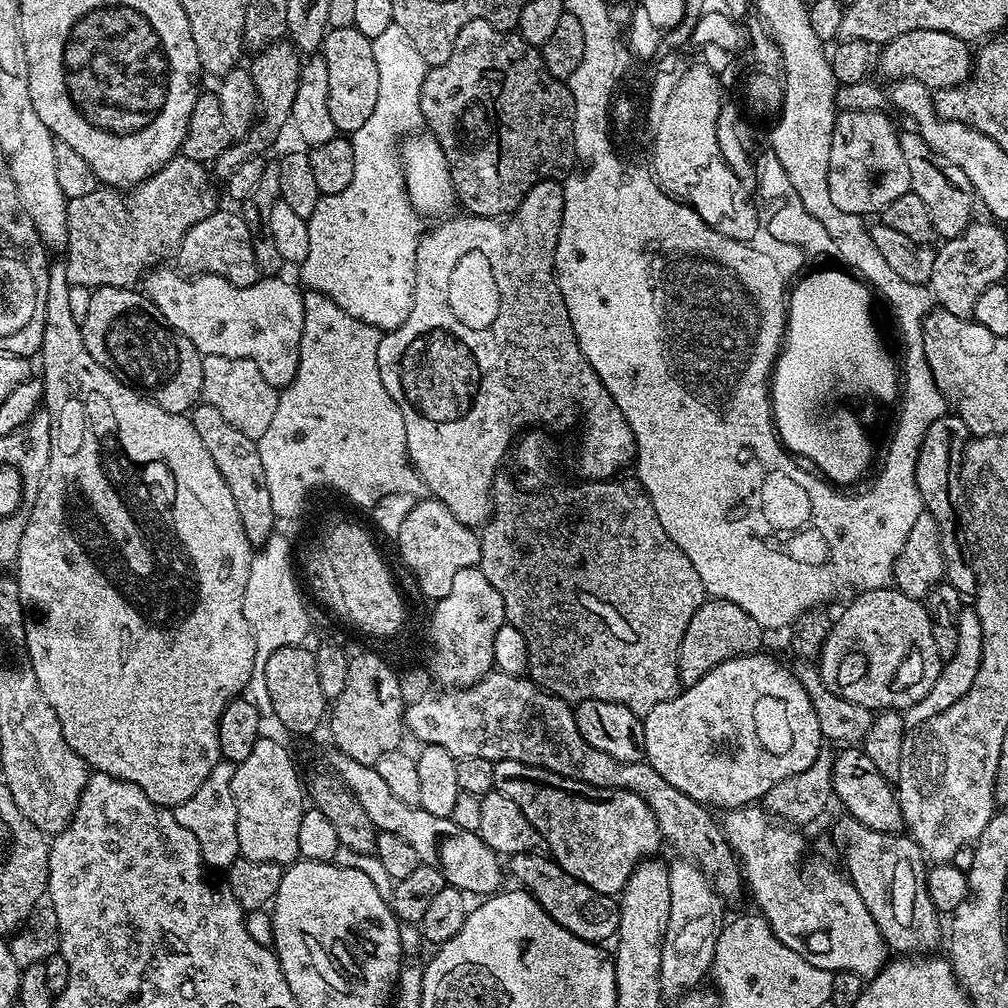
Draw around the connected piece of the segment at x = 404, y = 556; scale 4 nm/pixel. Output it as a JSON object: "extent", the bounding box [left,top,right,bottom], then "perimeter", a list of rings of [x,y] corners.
{"extent":[394,498,480,602],"perimeter":[[[435,498],[417,499],[413,508],[402,521],[394,544],[400,551],[400,560],[412,571],[420,592],[429,602],[446,598],[454,577],[461,570],[475,568],[480,562],[480,538],[473,529],[467,528],[442,501]]]}

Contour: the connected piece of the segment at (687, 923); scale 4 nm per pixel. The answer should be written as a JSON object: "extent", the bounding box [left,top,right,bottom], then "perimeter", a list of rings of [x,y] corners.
{"extent":[662,860,726,998],"perimeter":[[[691,860],[671,861],[670,922],[666,922],[666,938],[662,942],[662,990],[665,997],[679,998],[701,983],[712,970],[715,944],[726,923],[725,901],[712,889],[708,876]]]}

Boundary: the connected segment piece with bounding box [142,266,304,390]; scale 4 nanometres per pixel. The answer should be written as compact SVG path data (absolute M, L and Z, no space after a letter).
M156 266L151 269L143 277L142 288L149 300L154 302L154 306L158 306L160 315L164 317L174 330L178 330L186 338L190 338L190 342L194 342L196 349L204 356L225 356L226 358L246 358L250 362L254 362L254 366L258 366L258 370L262 370L262 378L266 378L266 382L270 382L270 386L274 386L278 390L288 387L288 384L298 370L298 358L300 357L300 343L302 342L302 322L304 321L304 297L301 289L295 283L291 284L288 280L276 280L280 278L261 278L255 284L251 284L248 288L239 288L230 283L226 278L221 276L193 276L189 278L187 275L181 274L175 267Z

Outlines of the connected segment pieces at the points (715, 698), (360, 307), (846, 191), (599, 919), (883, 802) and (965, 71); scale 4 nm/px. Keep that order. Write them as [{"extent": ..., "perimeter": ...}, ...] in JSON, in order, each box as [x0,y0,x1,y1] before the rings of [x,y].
[{"extent":[643,655,822,809],"perimeter":[[[764,655],[739,656],[714,666],[714,670],[707,672],[698,682],[687,685],[679,696],[670,698],[666,702],[658,702],[658,706],[654,706],[654,710],[650,710],[648,715],[643,717],[644,733],[646,734],[646,750],[644,751],[646,762],[654,771],[662,774],[662,778],[666,778],[666,782],[670,782],[670,786],[674,786],[674,790],[694,798],[700,804],[711,806],[713,809],[743,808],[763,801],[765,794],[776,783],[782,782],[782,778],[790,778],[790,774],[802,774],[802,770],[806,770],[806,766],[810,766],[816,761],[822,750],[818,714],[814,714],[814,706],[810,702],[806,690],[802,690],[791,667],[784,665],[783,668],[774,657]]]},{"extent":[298,23,426,333],"perimeter":[[[392,23],[390,26],[386,26],[385,32],[378,34],[378,38],[372,40],[372,45],[374,46],[374,62],[378,65],[378,102],[374,105],[374,114],[370,114],[370,118],[366,118],[366,126],[362,126],[359,130],[354,130],[350,134],[354,146],[354,178],[350,181],[350,186],[346,186],[346,190],[341,190],[338,194],[321,196],[318,206],[314,206],[314,214],[310,214],[308,219],[310,254],[306,254],[304,261],[298,265],[298,272],[300,272],[301,280],[299,280],[299,283],[305,289],[326,294],[326,298],[330,298],[339,308],[346,310],[346,314],[350,314],[350,318],[358,318],[358,322],[366,322],[370,326],[379,328],[381,333],[386,333],[400,328],[402,322],[406,322],[406,318],[410,318],[410,310],[414,306],[416,251],[422,235],[422,227],[420,228],[422,220],[416,209],[408,201],[408,192],[404,188],[404,165],[400,163],[398,149],[405,138],[413,135],[419,129],[416,127],[421,127],[424,124],[422,110],[420,109],[420,95],[422,94],[422,82],[424,81],[426,65],[422,54],[418,54],[418,49],[414,47],[414,42],[410,42],[410,37],[402,30],[402,26],[397,24]]]},{"extent":[828,111,910,218],"perimeter":[[[887,111],[840,112],[836,117],[834,134],[830,142],[828,189],[838,210],[868,218],[871,212],[883,213],[894,198],[910,191],[910,169],[902,158],[900,132],[892,125]]]},{"extent":[506,851,620,945],"perimeter":[[[539,851],[523,852],[522,854],[514,854],[507,861],[506,868],[512,871],[512,876],[517,880],[519,887],[523,891],[529,892],[534,899],[542,906],[542,910],[546,910],[546,914],[550,914],[550,918],[554,918],[554,922],[558,922],[558,926],[562,926],[570,934],[574,934],[578,938],[587,940],[589,944],[603,945],[604,940],[611,941],[618,930],[618,922],[620,921],[620,905],[613,897],[606,894],[598,894],[598,890],[590,890],[590,886],[586,886],[586,882],[578,882],[578,878],[574,878],[570,874],[566,874],[566,870],[562,870],[562,866],[558,866],[551,855],[543,854],[540,856]]]},{"extent":[832,746,904,833],"perimeter":[[[848,746],[840,751],[844,752],[837,751],[832,761],[832,795],[838,804],[840,800],[843,811],[875,832],[899,833],[904,828],[904,815],[893,781],[878,774],[878,766],[859,747]]]},{"extent":[878,30,974,90],"perimeter":[[[912,30],[899,34],[886,43],[878,52],[878,72],[889,76],[892,82],[901,78],[917,80],[933,90],[953,88],[967,80],[972,74],[974,52],[969,41],[955,37],[954,34],[942,33],[940,30]]]}]

